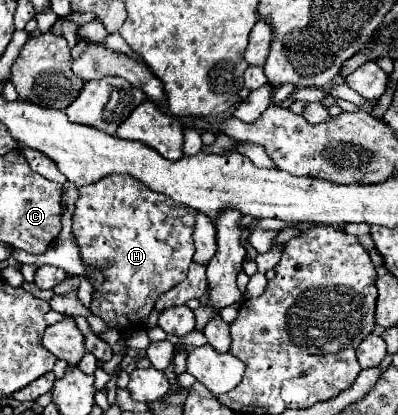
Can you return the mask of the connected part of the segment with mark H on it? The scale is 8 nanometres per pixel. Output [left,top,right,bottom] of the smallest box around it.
[73,174,195,330]

